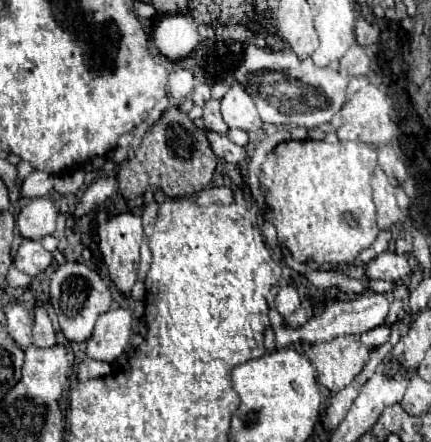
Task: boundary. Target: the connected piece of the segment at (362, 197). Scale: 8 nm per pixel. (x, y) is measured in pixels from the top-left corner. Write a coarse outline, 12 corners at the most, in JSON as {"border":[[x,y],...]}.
{"border":[[285,141],[265,219],[297,261],[351,265],[377,239],[359,141]]}

